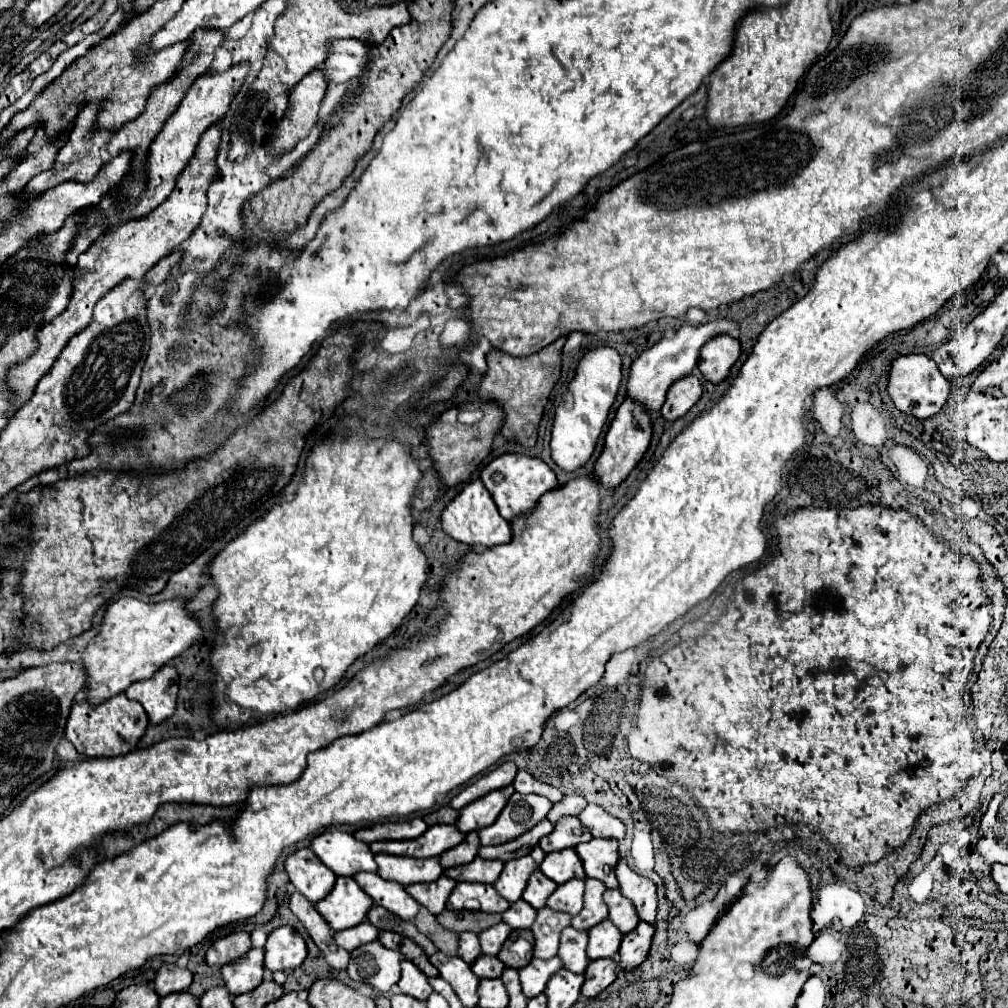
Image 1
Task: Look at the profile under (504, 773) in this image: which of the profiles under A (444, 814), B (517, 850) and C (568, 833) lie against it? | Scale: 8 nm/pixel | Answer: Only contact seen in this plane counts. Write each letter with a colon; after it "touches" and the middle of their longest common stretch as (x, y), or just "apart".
A: touches (454, 808)
B: apart
C: apart

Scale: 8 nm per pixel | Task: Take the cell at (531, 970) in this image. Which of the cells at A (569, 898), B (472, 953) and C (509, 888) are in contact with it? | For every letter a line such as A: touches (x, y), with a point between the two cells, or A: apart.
A: apart
B: apart
C: apart

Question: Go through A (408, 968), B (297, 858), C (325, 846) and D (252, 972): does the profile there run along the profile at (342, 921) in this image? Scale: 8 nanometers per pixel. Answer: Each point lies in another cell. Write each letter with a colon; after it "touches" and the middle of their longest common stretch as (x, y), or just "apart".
A: apart
B: touches (328, 893)
C: touches (344, 876)
D: apart

